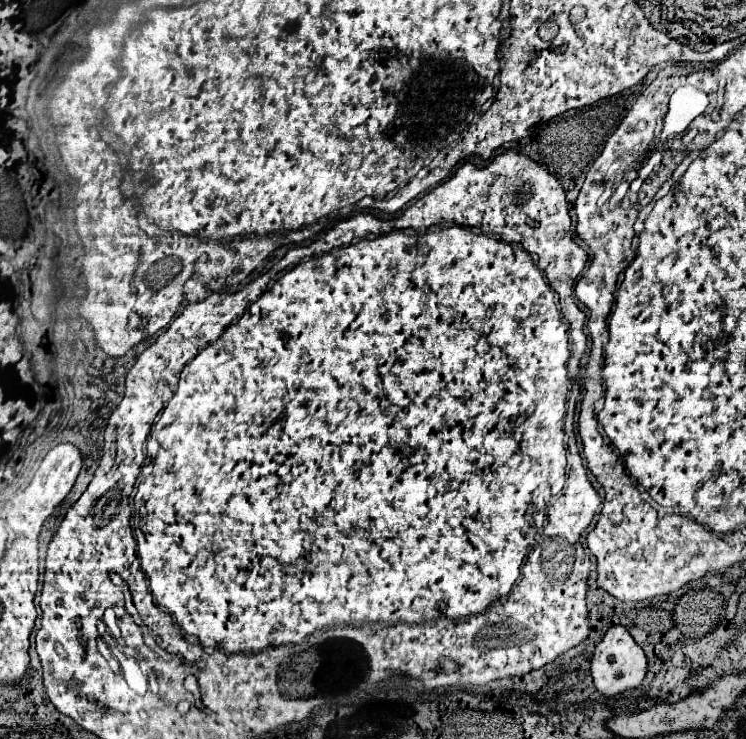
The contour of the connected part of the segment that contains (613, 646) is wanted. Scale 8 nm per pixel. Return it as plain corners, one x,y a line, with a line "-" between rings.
610,627
604,639
596,645
592,663
590,663
590,673
594,679
596,689
606,695
606,697
618,697
628,689
636,689
644,683
646,673
648,673
648,659
642,651
642,647
630,637
630,633
624,627

